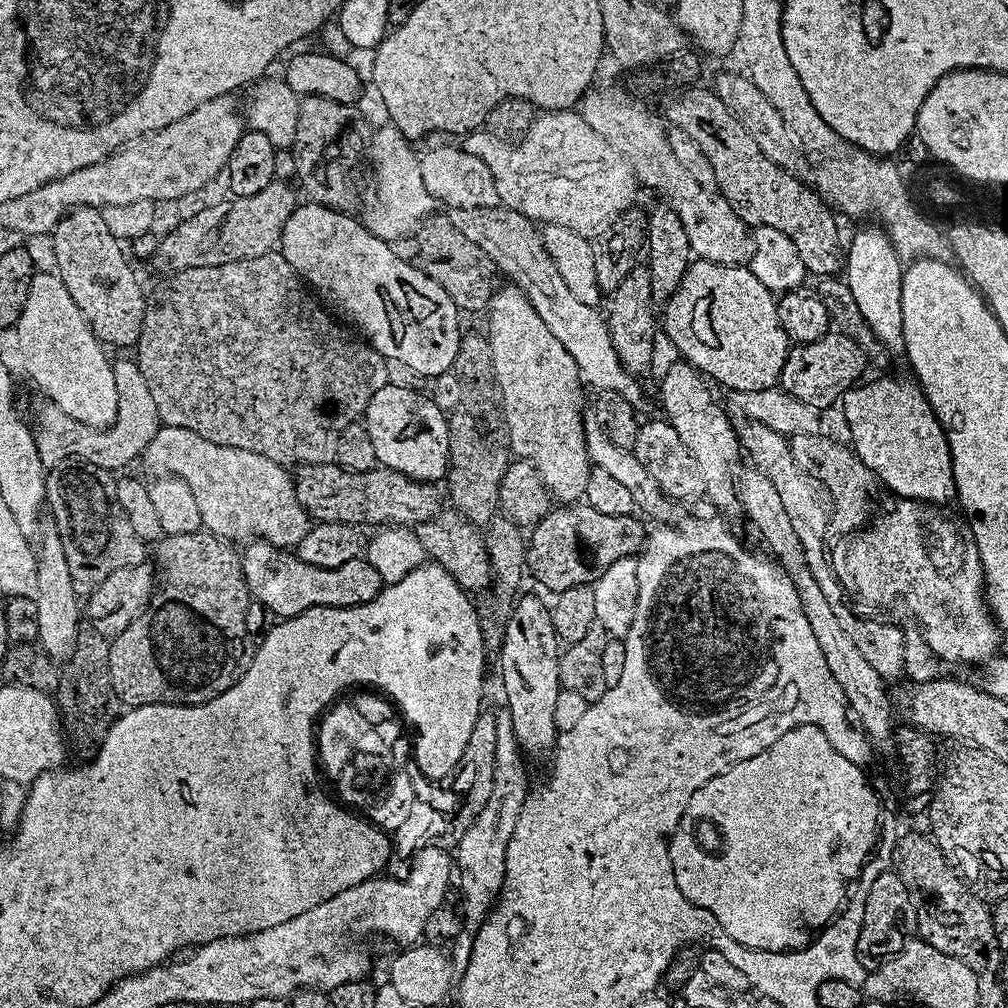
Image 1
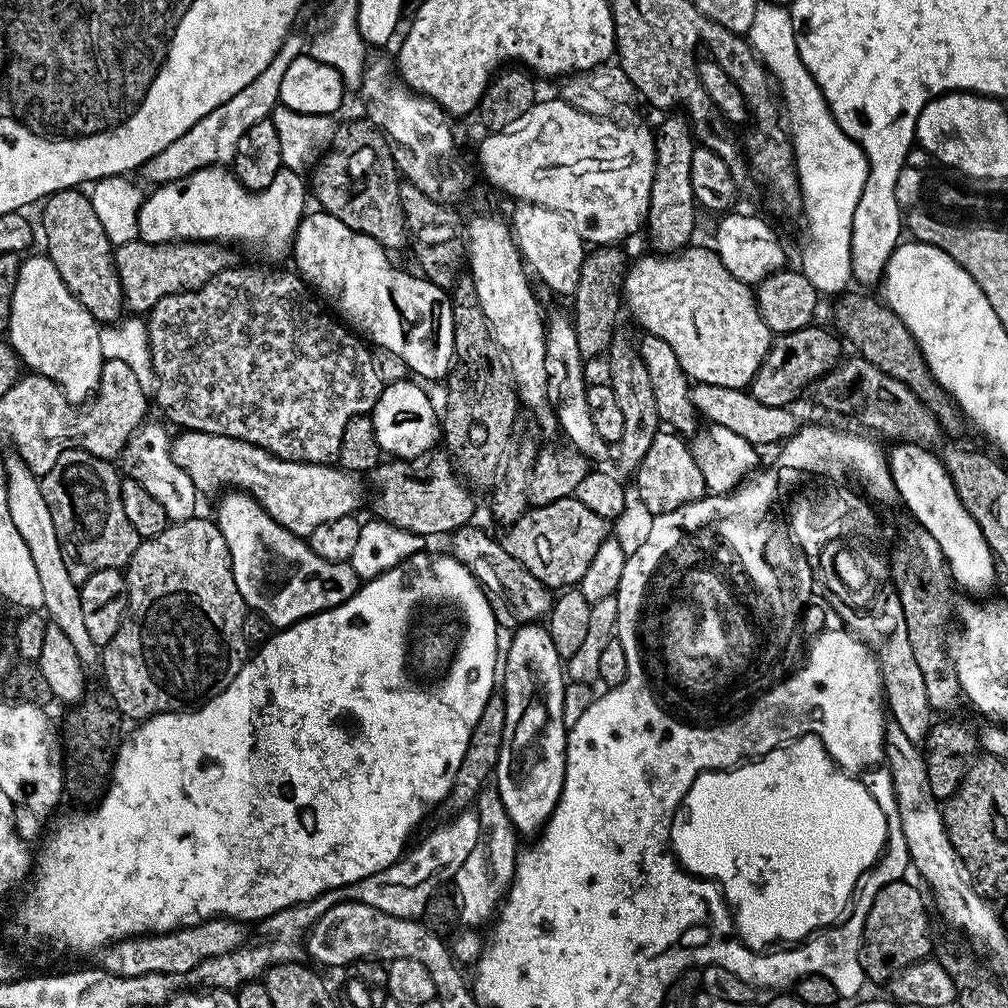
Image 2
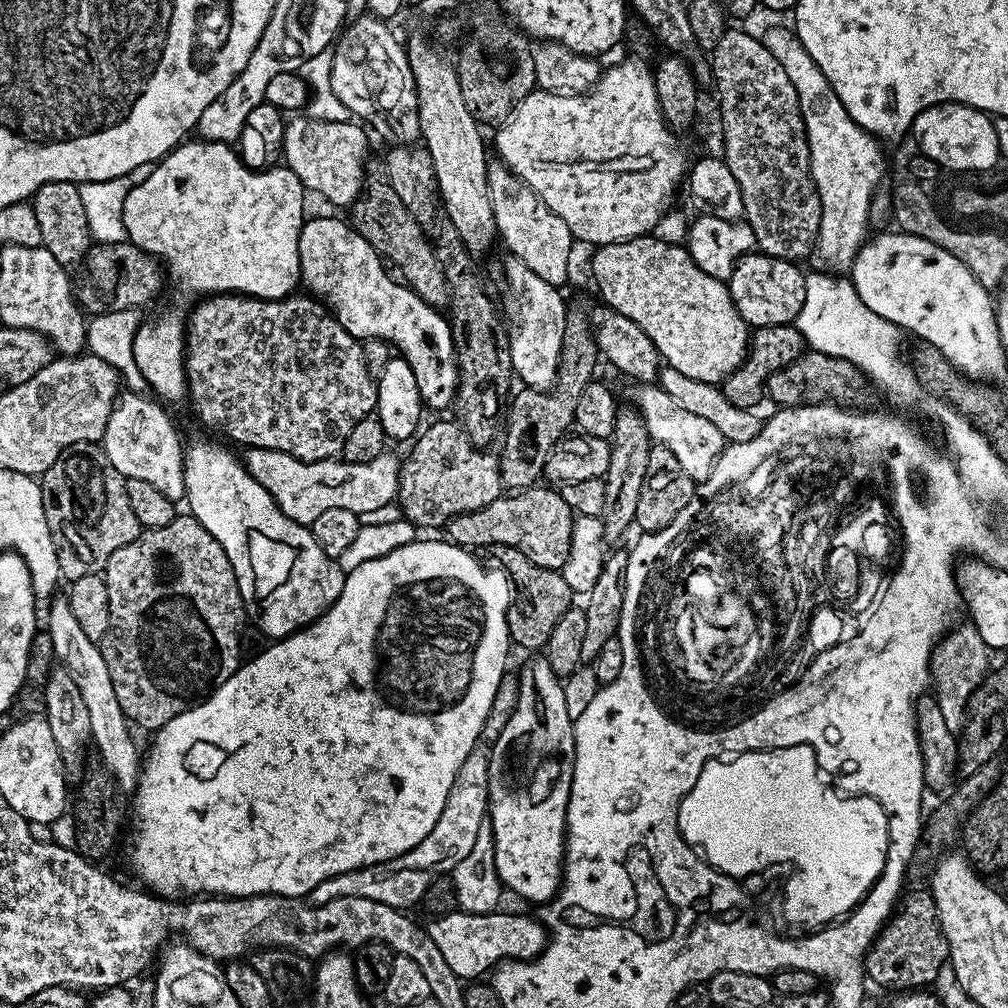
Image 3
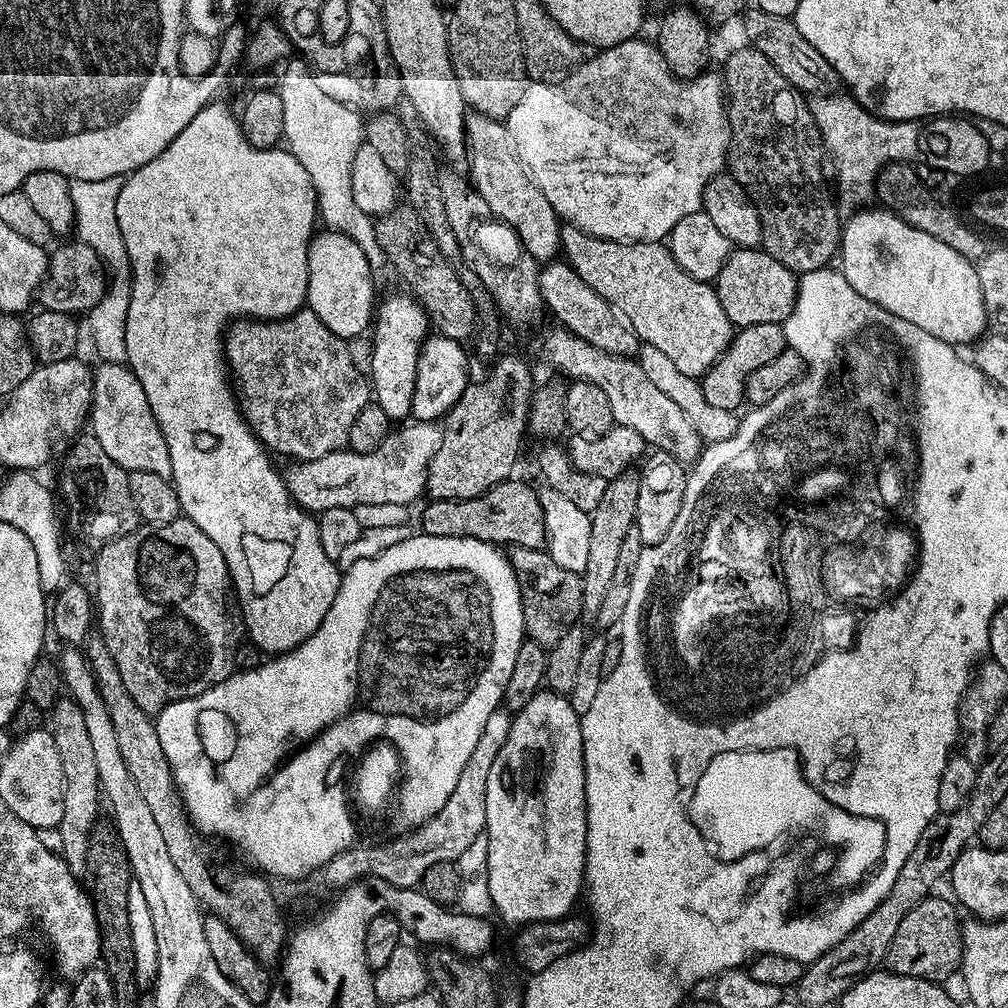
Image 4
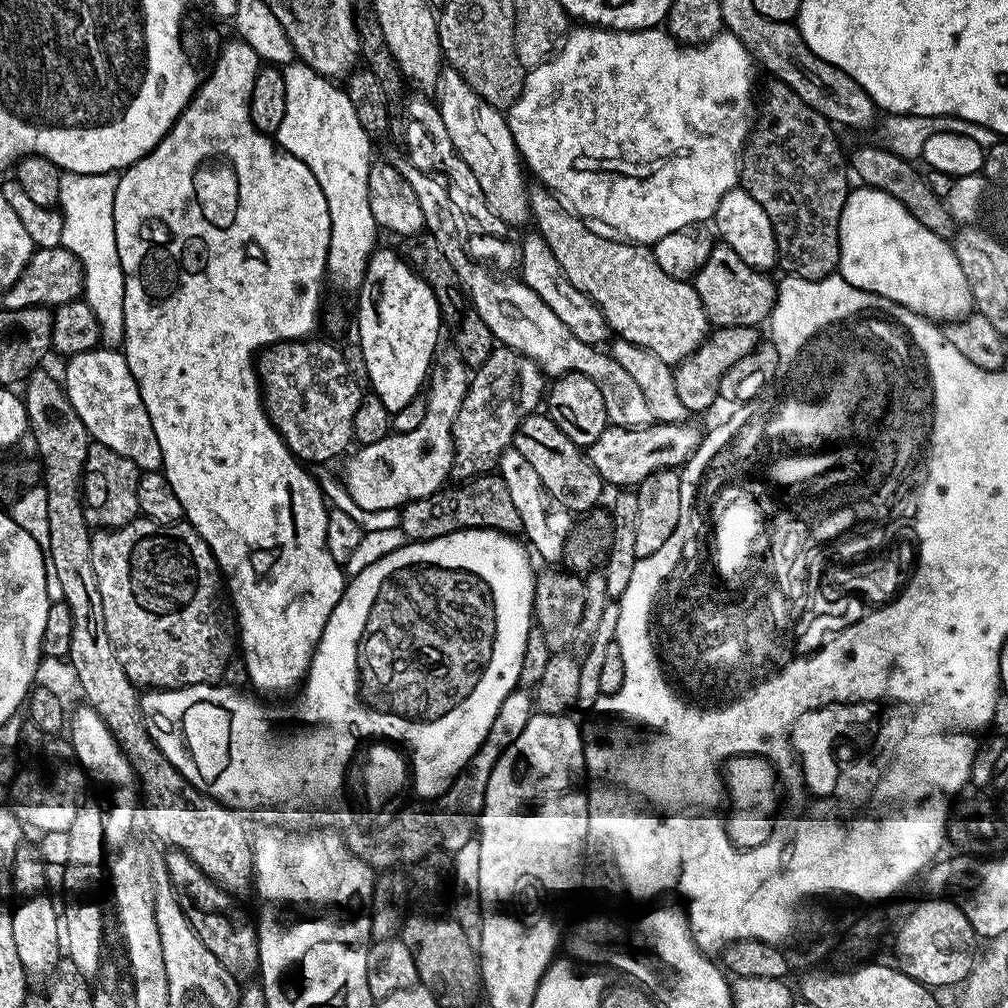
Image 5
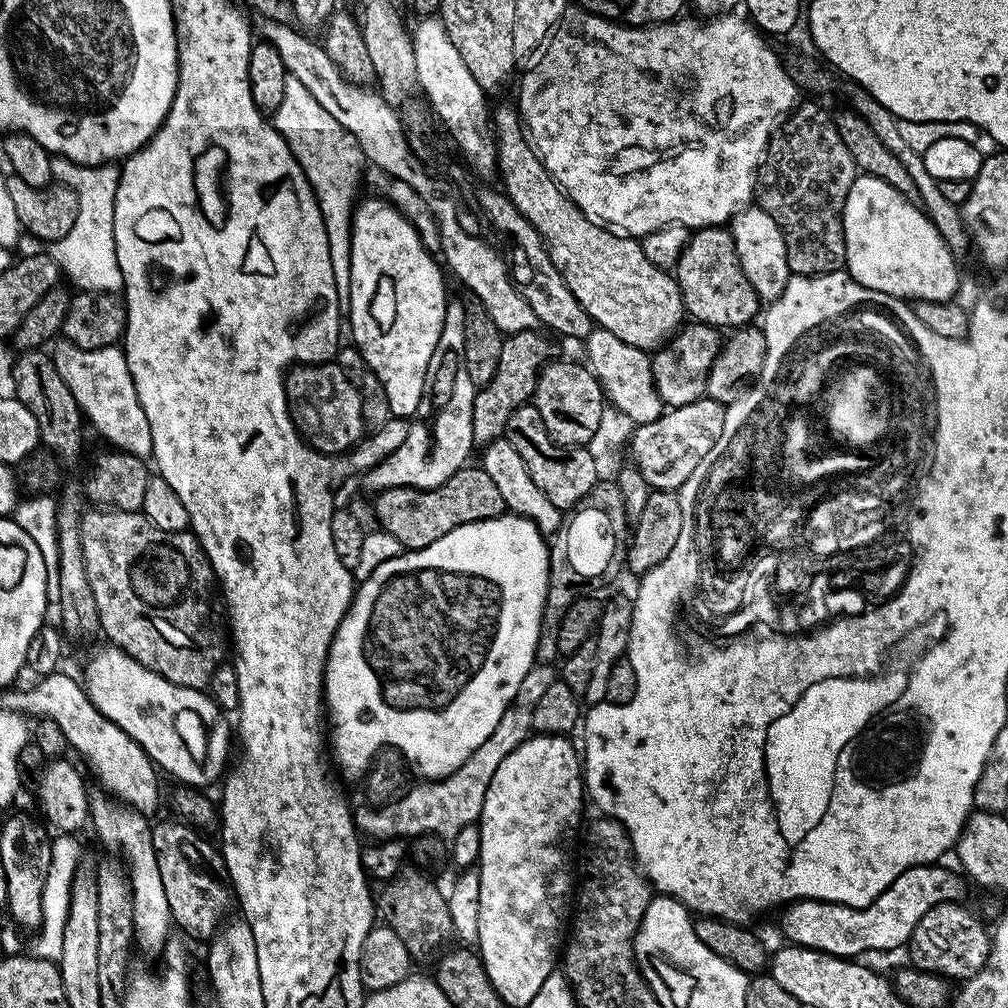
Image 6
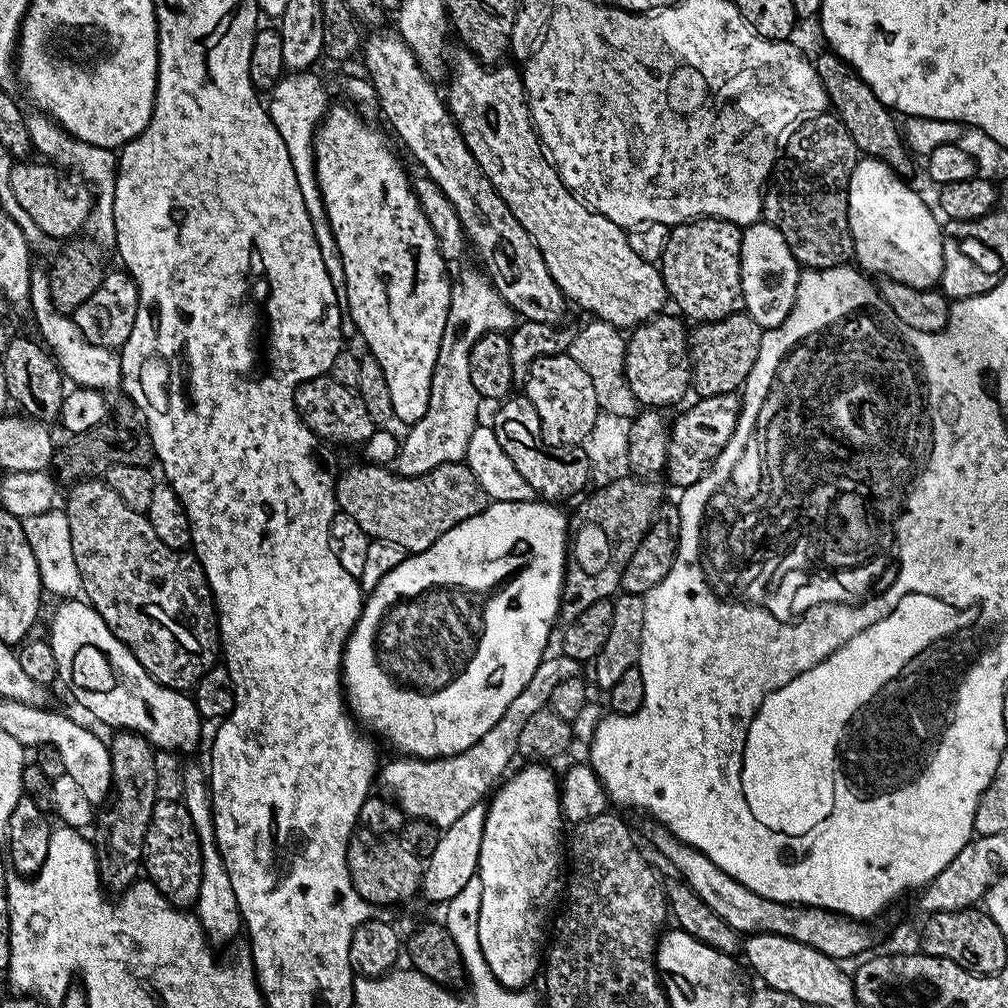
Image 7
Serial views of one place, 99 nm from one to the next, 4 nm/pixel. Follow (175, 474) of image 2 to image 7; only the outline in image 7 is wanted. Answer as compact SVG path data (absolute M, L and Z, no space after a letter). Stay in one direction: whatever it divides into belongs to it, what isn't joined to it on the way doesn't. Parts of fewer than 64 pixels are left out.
M33 267L28 300L30 305L32 304L32 316L36 319L36 328L40 331L39 339L43 341L56 363L60 365L60 371L73 385L94 388L103 394L110 393L111 388L121 387L119 355L111 348L94 346L94 342L86 342L82 330L78 330L71 315L53 308L47 267Z

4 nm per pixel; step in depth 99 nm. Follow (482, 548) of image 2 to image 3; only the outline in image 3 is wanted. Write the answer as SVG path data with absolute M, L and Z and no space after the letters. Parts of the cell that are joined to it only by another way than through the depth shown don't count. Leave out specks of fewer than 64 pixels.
M520 558L512 559L516 560L509 562L509 569L507 568L506 572L511 591L514 593L514 599L508 605L508 635L513 641L521 640L522 643L528 644L531 642L532 636L546 638L550 634L550 630L554 630L558 618L562 618L562 614L566 614L566 610L573 607L574 593L572 587L566 582L563 571L552 570L546 575L545 569L539 568L534 562Z

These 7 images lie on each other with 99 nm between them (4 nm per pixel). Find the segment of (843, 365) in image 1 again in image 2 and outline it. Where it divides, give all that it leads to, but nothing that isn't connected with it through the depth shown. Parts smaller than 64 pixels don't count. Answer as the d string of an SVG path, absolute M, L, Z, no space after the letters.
M809 326L802 330L782 332L773 339L770 350L762 366L758 366L758 374L754 374L750 385L750 391L755 400L765 403L766 406L779 408L795 405L795 400L803 394L807 384L808 387L815 385L820 377L825 376L831 368L835 368L840 363L841 341L837 333L816 327Z

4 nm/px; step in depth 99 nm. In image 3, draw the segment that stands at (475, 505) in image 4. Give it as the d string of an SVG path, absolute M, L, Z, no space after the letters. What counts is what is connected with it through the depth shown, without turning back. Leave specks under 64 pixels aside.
M544 487L525 488L515 494L501 494L482 510L458 514L446 525L447 539L469 550L484 548L487 544L501 544L504 548L513 548L516 551L513 553L534 562L539 568L563 569L564 563L568 561L574 514L555 487Z

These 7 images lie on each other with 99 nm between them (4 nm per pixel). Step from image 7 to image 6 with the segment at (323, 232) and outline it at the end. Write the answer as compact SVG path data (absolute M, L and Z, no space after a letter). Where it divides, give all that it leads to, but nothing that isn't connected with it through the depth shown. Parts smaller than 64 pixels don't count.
M286 78L286 91L282 94L282 106L278 106L274 126L290 146L294 158L302 166L306 178L316 195L322 210L322 222L326 226L326 242L330 242L330 262L334 265L334 286L338 290L338 302L347 305L350 298L350 246L352 245L352 214L360 192L360 179L364 176L366 161L354 134L343 128L306 90L297 78Z

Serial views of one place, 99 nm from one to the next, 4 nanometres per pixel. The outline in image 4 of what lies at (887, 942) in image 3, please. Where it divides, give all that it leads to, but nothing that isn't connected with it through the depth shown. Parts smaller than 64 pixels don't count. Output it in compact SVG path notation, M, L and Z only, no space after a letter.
M929 894L922 902L918 902L918 906L914 906L914 910L910 910L910 914L906 914L906 918L902 918L897 932L894 933L894 942L890 942L890 950L884 959L887 971L899 976L944 982L952 971L955 973L959 969L960 959L964 953L964 943L960 937L962 916L956 913L957 905L951 899L950 901L943 900L942 897L936 895Z

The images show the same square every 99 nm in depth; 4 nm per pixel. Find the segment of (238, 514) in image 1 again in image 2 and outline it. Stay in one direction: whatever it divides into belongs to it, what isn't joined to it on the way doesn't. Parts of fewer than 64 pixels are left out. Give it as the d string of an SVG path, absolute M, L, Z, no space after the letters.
M187 430L179 435L172 442L172 457L186 474L190 474L197 493L225 486L246 492L264 507L274 522L296 536L307 538L314 526L322 526L322 522L330 522L333 518L351 516L360 504L361 477L355 472L331 463L303 464L297 460L283 460L238 438Z

